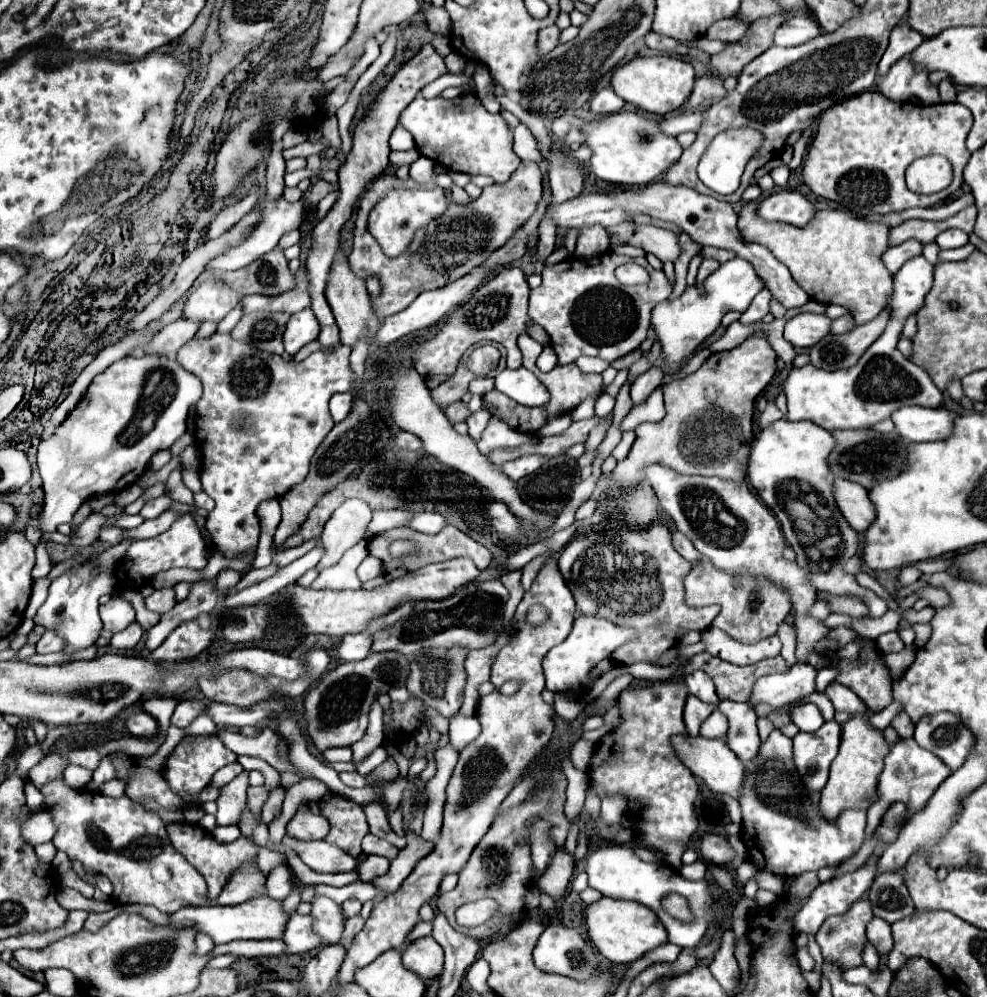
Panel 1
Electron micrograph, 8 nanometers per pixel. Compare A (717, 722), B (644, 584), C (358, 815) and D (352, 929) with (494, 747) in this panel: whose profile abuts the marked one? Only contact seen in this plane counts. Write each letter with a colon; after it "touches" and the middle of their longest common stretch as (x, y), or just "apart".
A: apart
B: touches (565, 584)
C: apart
D: touches (356, 935)

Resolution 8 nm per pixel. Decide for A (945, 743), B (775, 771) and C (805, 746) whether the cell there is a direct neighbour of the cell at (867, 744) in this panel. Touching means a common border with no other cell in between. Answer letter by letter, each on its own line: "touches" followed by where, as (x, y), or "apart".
A: apart
B: touches (838, 814)
C: touches (834, 758)

